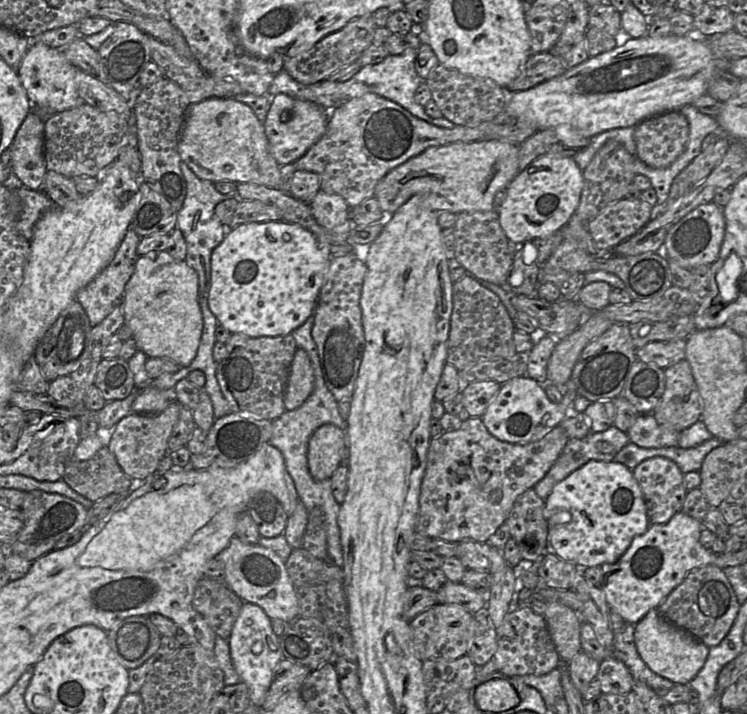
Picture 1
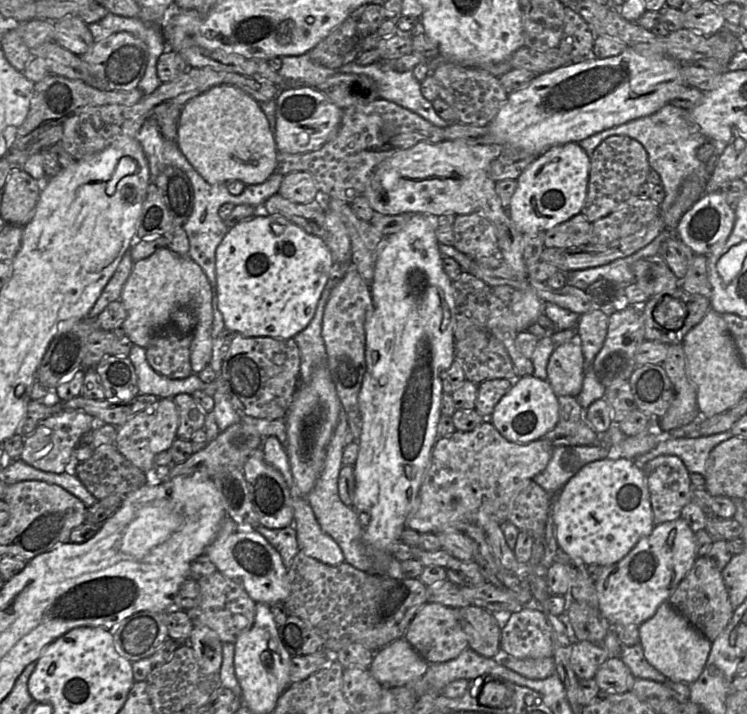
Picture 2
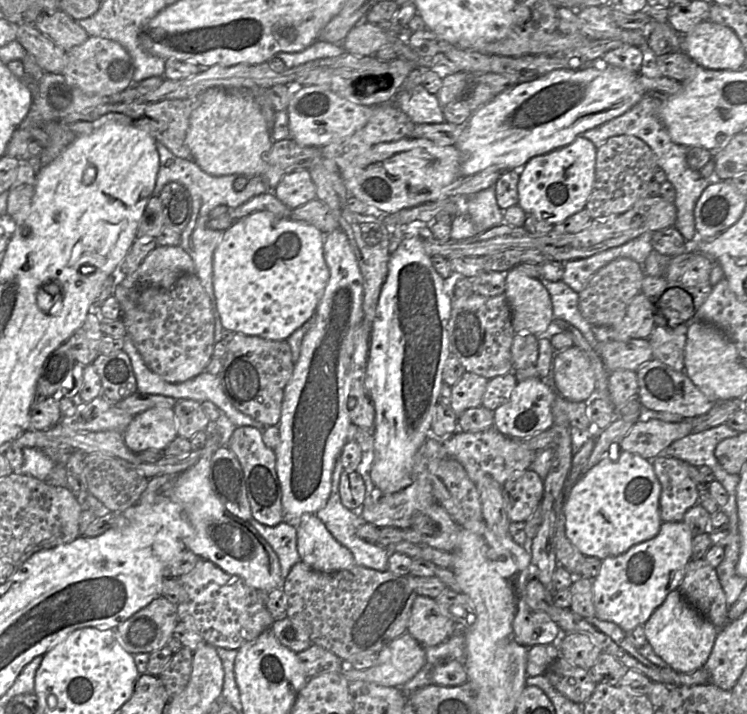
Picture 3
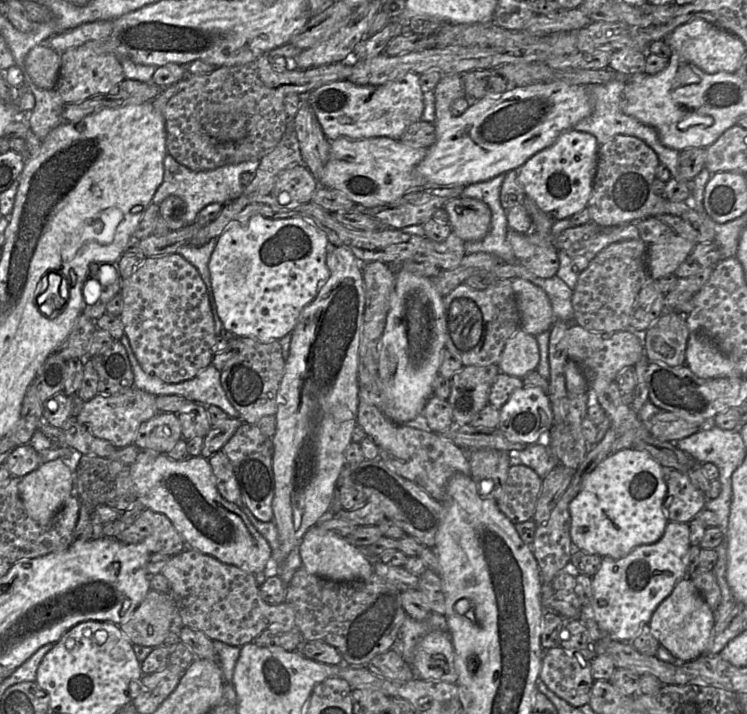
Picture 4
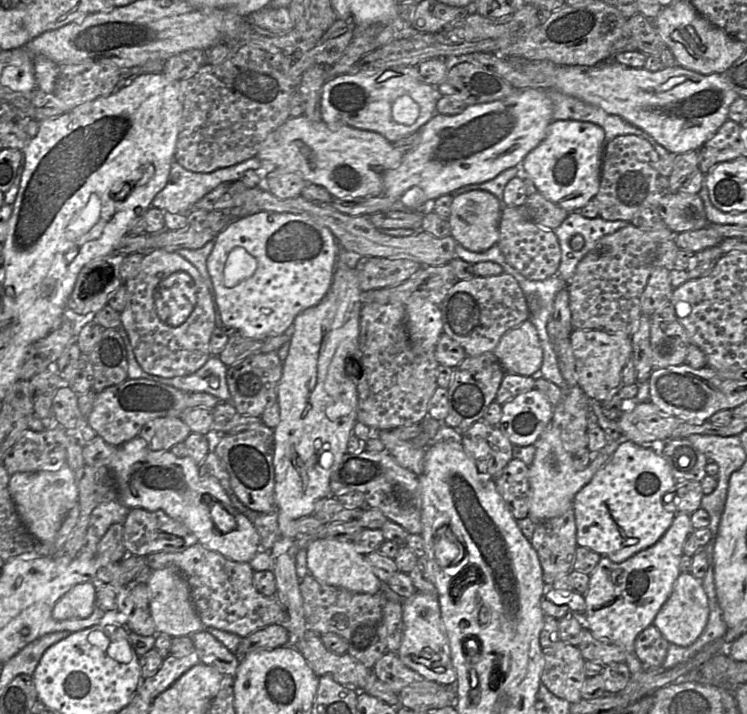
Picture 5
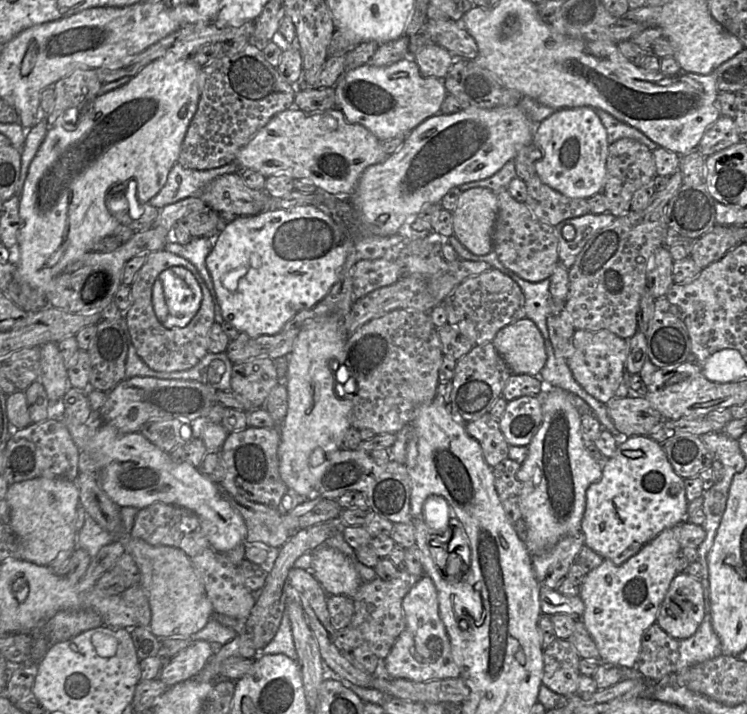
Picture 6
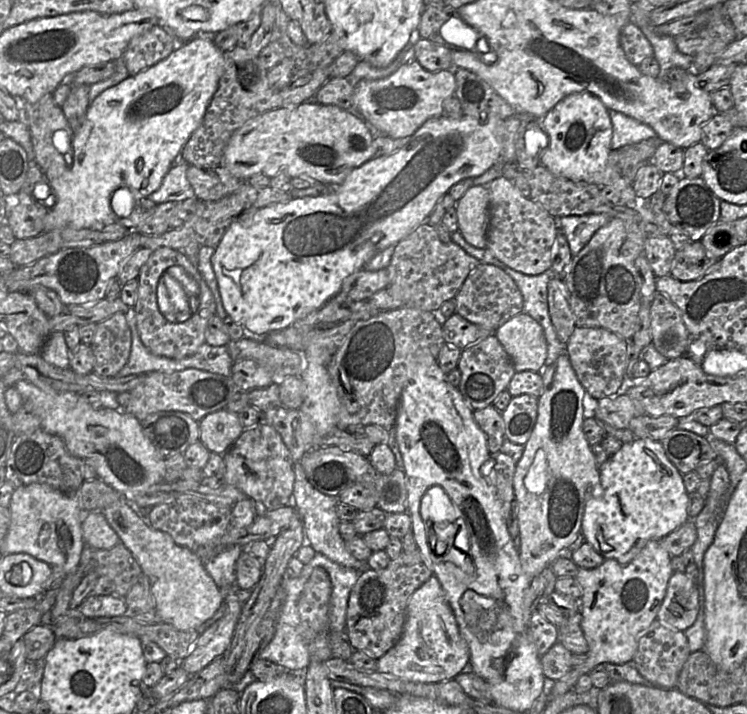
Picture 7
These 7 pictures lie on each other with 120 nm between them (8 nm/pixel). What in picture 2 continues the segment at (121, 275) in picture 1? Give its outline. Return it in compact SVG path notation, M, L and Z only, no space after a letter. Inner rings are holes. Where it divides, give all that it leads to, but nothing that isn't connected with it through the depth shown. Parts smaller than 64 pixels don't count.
M131 249L127 250L124 254L113 276L89 311L87 318L96 319L109 303L120 299L123 286L128 279L134 264L130 251Z

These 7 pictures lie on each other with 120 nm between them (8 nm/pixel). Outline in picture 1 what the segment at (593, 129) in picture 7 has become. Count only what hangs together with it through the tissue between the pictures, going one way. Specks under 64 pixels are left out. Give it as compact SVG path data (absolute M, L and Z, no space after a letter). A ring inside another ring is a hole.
M548 153L534 160L509 183L506 198L499 209L500 224L507 238L523 244L555 233L575 212L583 187L583 170L574 157Z

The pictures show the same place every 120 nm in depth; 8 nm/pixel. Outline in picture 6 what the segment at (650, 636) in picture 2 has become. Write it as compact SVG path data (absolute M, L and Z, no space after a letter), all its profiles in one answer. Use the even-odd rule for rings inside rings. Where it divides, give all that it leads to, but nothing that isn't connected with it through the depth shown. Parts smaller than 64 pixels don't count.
M677 573L660 605L656 623L671 637L691 637L704 617L702 584L688 573Z

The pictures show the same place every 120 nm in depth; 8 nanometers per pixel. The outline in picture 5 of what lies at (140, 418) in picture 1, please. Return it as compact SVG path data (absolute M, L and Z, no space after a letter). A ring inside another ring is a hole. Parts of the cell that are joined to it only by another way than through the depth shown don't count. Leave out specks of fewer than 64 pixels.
M162 417L147 422L139 432L139 436L148 443L151 450L169 451L174 445L185 442L191 434L189 426L180 417Z

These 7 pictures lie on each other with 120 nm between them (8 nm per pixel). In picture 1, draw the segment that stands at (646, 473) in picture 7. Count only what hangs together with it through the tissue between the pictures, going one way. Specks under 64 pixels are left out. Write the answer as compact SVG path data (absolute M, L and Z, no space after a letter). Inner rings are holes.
M590 460L557 483L545 500L544 518L548 524L550 551L580 569L616 562L629 548L632 541L645 533L651 525L647 519L643 495L633 476L633 470L616 461ZM559 511L569 512L571 519L567 523L552 525L550 519Z

